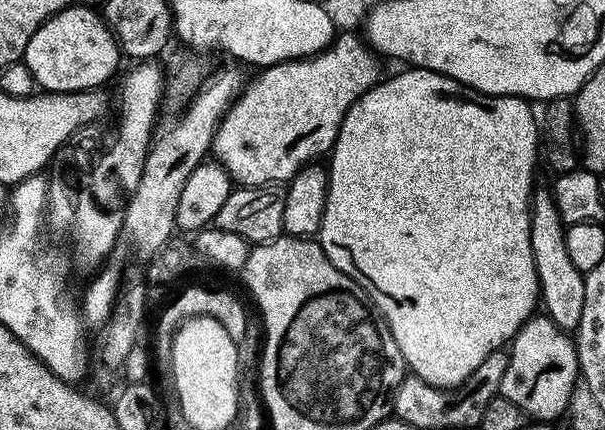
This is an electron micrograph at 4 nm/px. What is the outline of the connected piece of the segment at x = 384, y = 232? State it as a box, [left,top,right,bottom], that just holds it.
[317,68,541,388]

